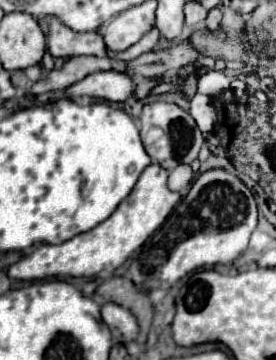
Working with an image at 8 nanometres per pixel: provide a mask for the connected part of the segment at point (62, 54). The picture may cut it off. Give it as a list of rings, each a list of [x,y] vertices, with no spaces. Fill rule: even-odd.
[[[51,16],[47,34],[47,52],[53,54],[55,58],[71,58],[77,54],[105,56],[107,48],[103,38],[97,38],[97,32],[87,32],[87,34],[73,32]]]

